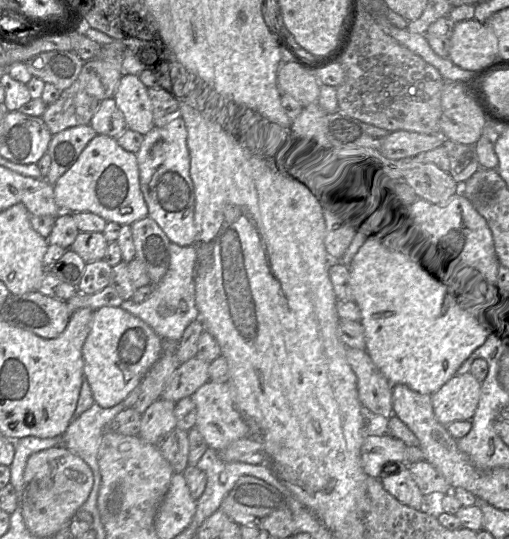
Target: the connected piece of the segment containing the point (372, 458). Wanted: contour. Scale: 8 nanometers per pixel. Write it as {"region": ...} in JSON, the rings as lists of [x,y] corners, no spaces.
{"region":[[[388,434],[366,436],[361,447],[361,463],[369,476],[381,479],[395,472],[394,463],[406,462],[406,445]]]}

